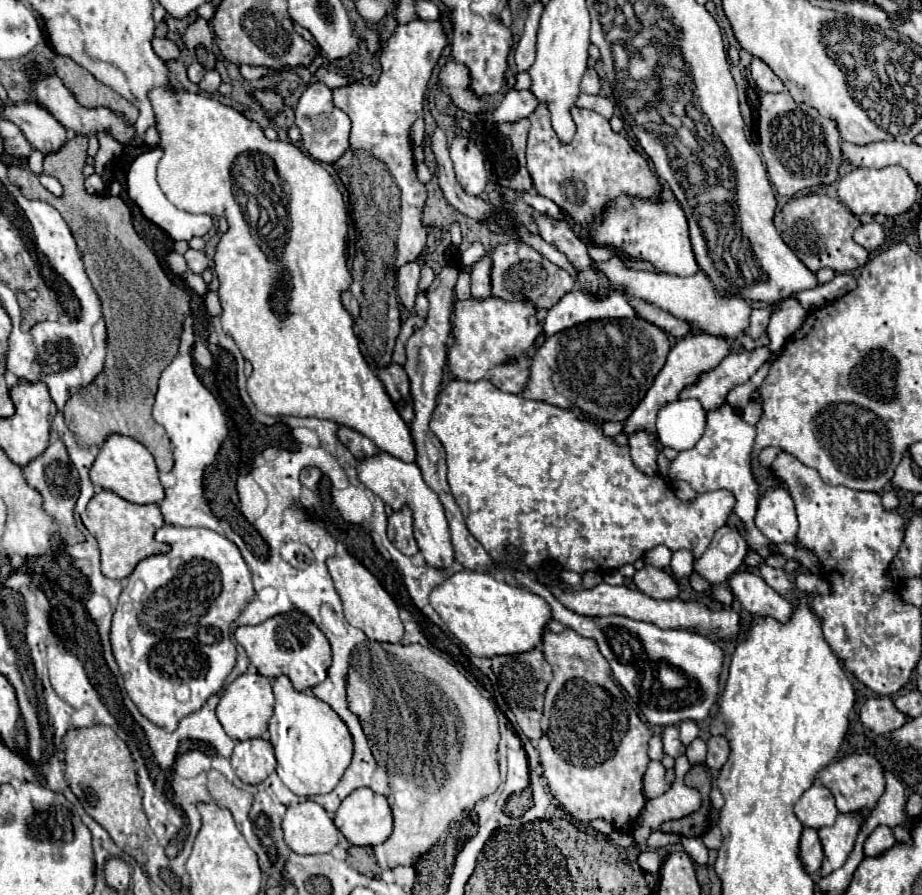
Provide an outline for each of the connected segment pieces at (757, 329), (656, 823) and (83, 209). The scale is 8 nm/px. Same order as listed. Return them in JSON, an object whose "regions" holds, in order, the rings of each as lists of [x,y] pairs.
{"regions":[[[[779,301],[771,303],[767,309],[753,309],[753,313],[751,313],[751,323],[749,323],[749,333],[751,333],[751,337],[759,337],[761,333],[765,333],[769,315],[775,311],[775,305],[777,305],[777,303],[779,303]]],[[[679,755],[675,759],[675,775],[677,775],[675,783],[669,787],[665,795],[659,795],[647,801],[647,805],[643,807],[643,813],[635,819],[635,825],[631,825],[633,829],[639,829],[645,825],[651,831],[657,831],[661,823],[687,817],[701,807],[701,793],[683,783],[683,775],[689,771],[689,767],[691,763],[687,761],[685,755]]],[[[73,137],[57,153],[45,157],[45,175],[55,177],[65,189],[61,199],[51,195],[35,173],[21,167],[9,167],[9,181],[17,185],[27,199],[47,201],[67,221],[95,293],[101,297],[103,319],[107,323],[105,367],[91,385],[71,395],[63,409],[63,417],[81,447],[101,445],[111,433],[121,433],[143,443],[155,457],[159,471],[167,473],[173,469],[171,441],[165,429],[151,417],[151,407],[159,375],[177,355],[191,295],[169,281],[155,253],[135,233],[131,211],[119,197],[89,195],[85,191],[85,159],[87,137]]]]}

